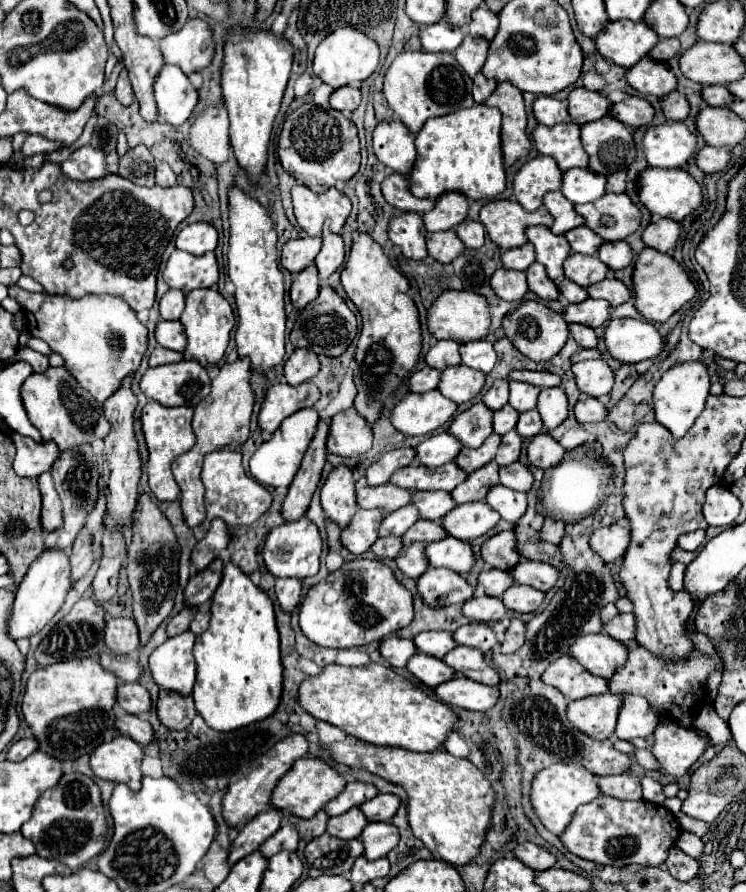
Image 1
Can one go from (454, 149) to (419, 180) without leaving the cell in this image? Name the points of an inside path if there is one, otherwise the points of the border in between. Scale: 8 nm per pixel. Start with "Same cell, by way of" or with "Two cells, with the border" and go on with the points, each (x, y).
Same cell, by way of (432, 156)

